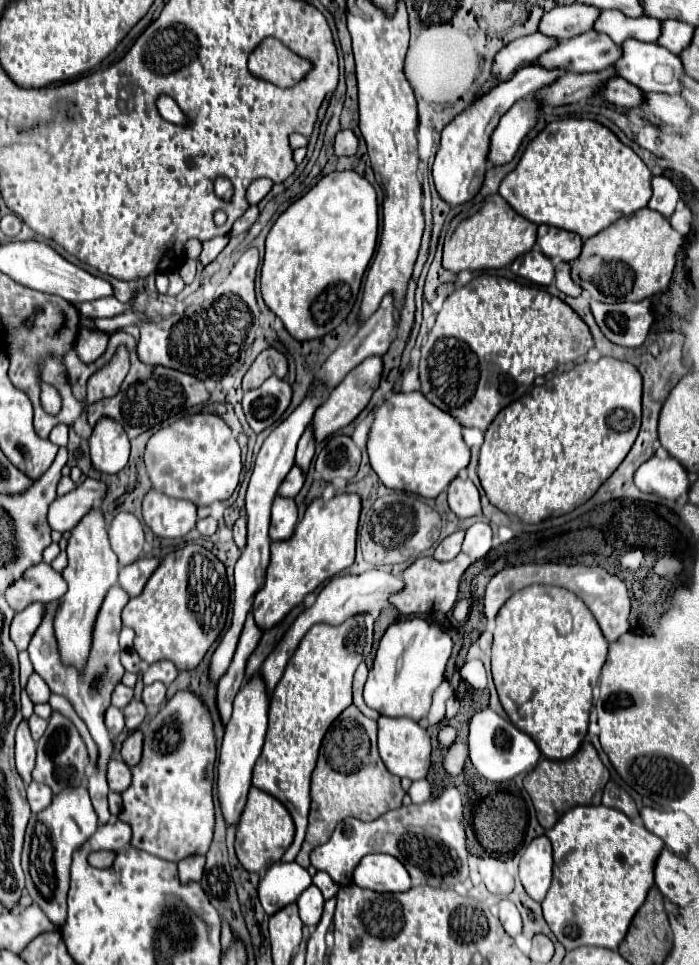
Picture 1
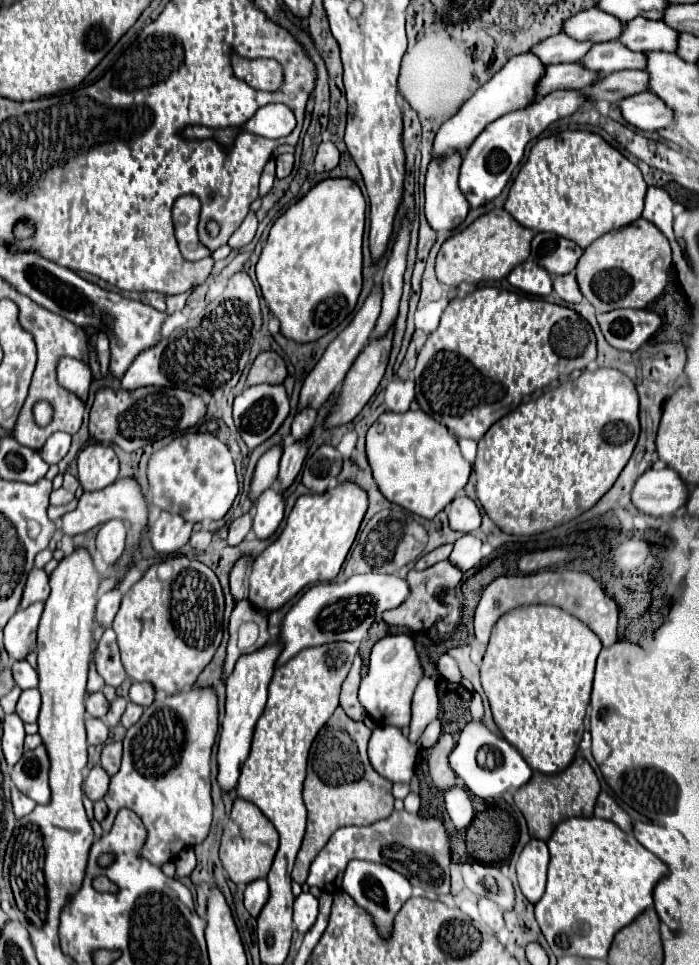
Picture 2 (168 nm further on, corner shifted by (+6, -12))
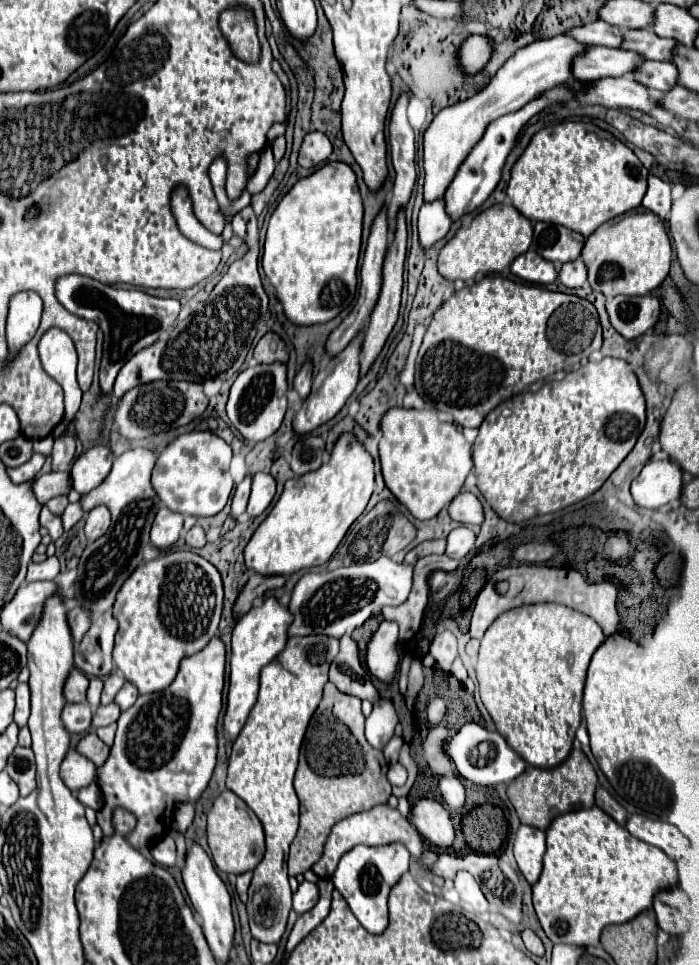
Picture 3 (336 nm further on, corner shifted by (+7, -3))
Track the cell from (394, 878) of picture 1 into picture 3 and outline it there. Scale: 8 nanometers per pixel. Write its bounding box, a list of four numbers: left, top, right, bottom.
[331,843,409,933]

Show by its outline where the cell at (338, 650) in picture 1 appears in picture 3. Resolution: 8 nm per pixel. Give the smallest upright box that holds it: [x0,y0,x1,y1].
[227,635,339,943]

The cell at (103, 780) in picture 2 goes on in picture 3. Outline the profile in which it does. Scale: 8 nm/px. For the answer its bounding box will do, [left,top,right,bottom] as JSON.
[59,747,97,791]

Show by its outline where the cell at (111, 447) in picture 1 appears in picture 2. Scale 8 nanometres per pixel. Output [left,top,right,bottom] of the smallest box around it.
[78,444,118,490]

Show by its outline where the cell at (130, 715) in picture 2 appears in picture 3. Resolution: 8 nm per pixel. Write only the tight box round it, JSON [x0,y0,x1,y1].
[91,703,119,729]

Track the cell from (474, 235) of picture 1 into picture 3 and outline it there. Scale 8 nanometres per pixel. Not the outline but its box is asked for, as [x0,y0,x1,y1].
[439,203,533,281]

